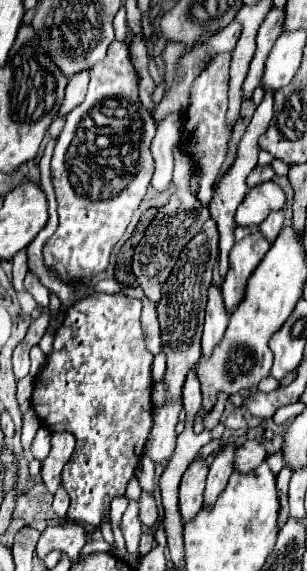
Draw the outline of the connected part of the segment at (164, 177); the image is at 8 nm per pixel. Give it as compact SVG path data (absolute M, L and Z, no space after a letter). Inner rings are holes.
M169 114L157 124L157 134L151 142L151 154L155 160L155 172L151 186L155 192L163 192L171 184L173 172L173 150L181 138L181 114Z

